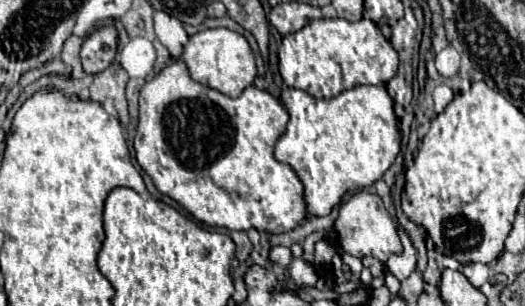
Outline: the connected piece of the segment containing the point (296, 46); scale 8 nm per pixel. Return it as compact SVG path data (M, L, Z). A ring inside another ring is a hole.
M338 17L310 21L304 29L282 39L278 59L280 75L288 87L324 99L358 85L386 85L398 71L398 53L370 19L356 23Z

